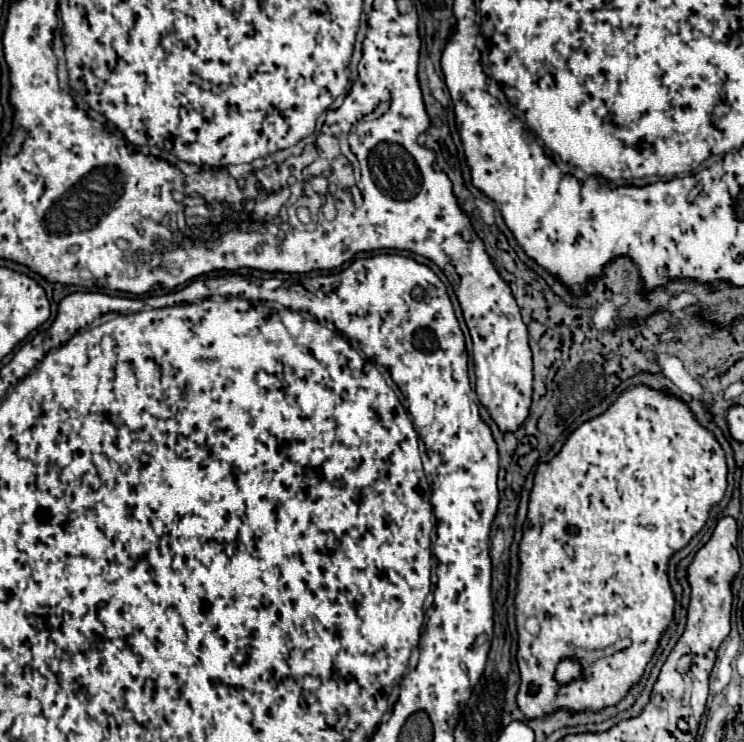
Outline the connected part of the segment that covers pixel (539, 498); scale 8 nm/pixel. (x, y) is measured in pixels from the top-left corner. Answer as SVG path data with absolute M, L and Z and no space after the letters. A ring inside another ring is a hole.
M632 387L628 391L624 391L616 403L602 413L596 419L590 419L588 423L580 425L564 443L562 451L550 461L544 463L536 469L536 477L534 477L534 487L530 493L530 505L528 505L528 525L524 523L524 537L520 543L520 575L518 575L518 591L516 591L516 625L518 625L518 635L520 635L520 647L518 647L518 667L520 667L520 689L518 689L518 707L520 711L526 715L526 719L536 719L542 717L546 713L552 713L554 709L566 707L566 709L574 709L574 711L598 711L606 705L614 705L618 703L626 691L642 677L644 667L648 665L648 661L652 659L652 653L658 647L658 639L662 635L662 631L668 627L668 623L672 621L672 613L674 613L674 595L668 583L668 559L674 551L682 549L684 545L688 545L688 541L692 539L692 535L696 531L700 531L708 519L708 511L712 509L712 505L720 503L720 499L724 497L726 491L726 459L724 459L724 451L720 447L720 443L704 429L696 423L696 419L692 417L692 413L688 411L686 403L682 403L676 397L670 397L662 391L652 391L648 387ZM566 549L574 549L574 559L568 557ZM528 617L536 617L540 621L540 633L538 635L530 635L524 629L524 621ZM618 639L630 639L632 645L614 651L610 657L602 657L602 661L584 661L584 677L578 681L572 681L568 685L558 685L554 681L554 671L556 665L562 657L576 657L572 649L606 649L612 647Z

